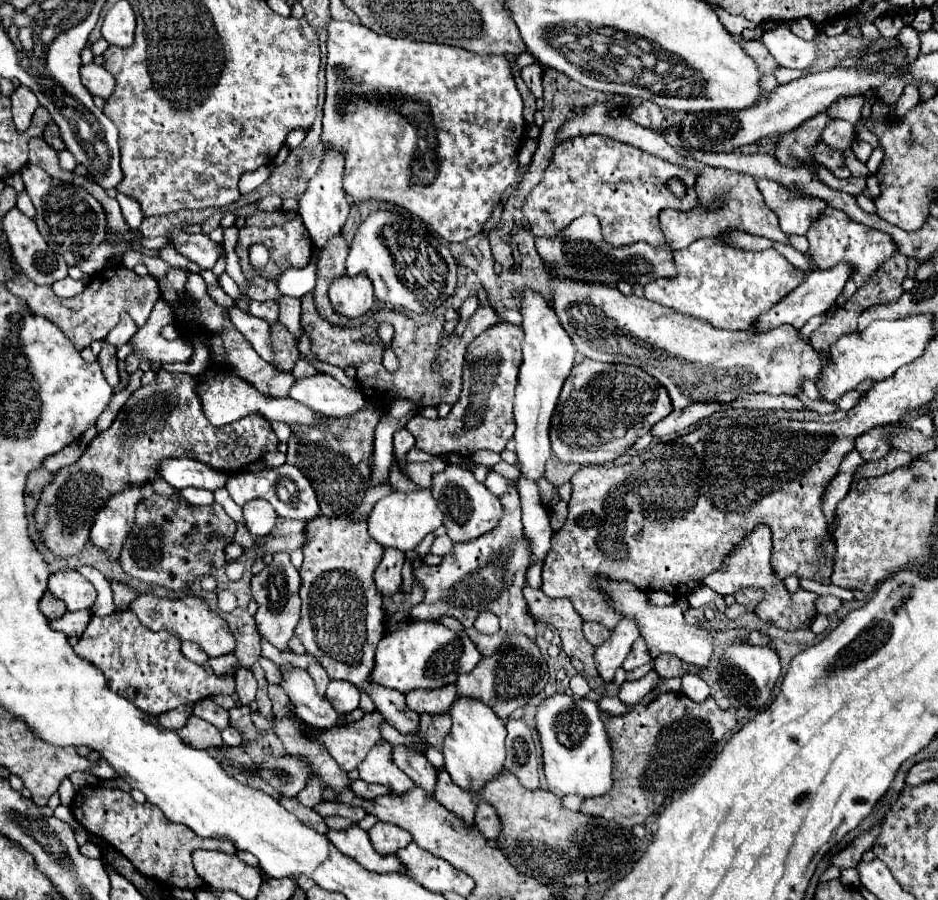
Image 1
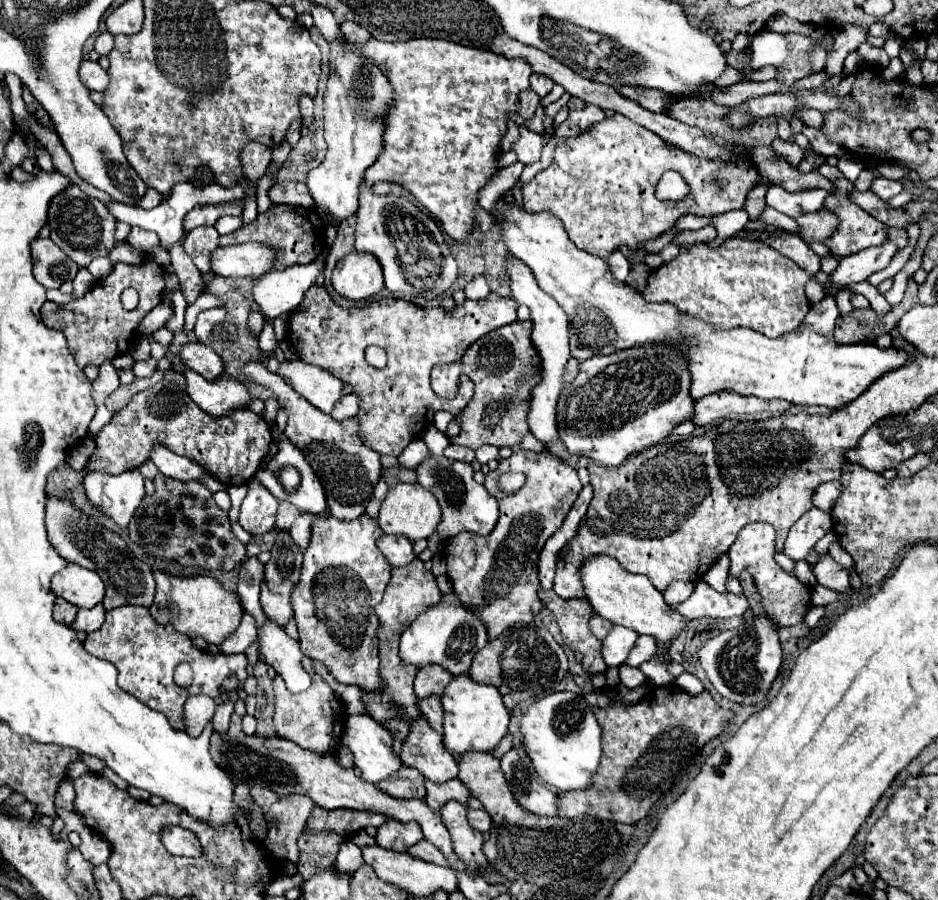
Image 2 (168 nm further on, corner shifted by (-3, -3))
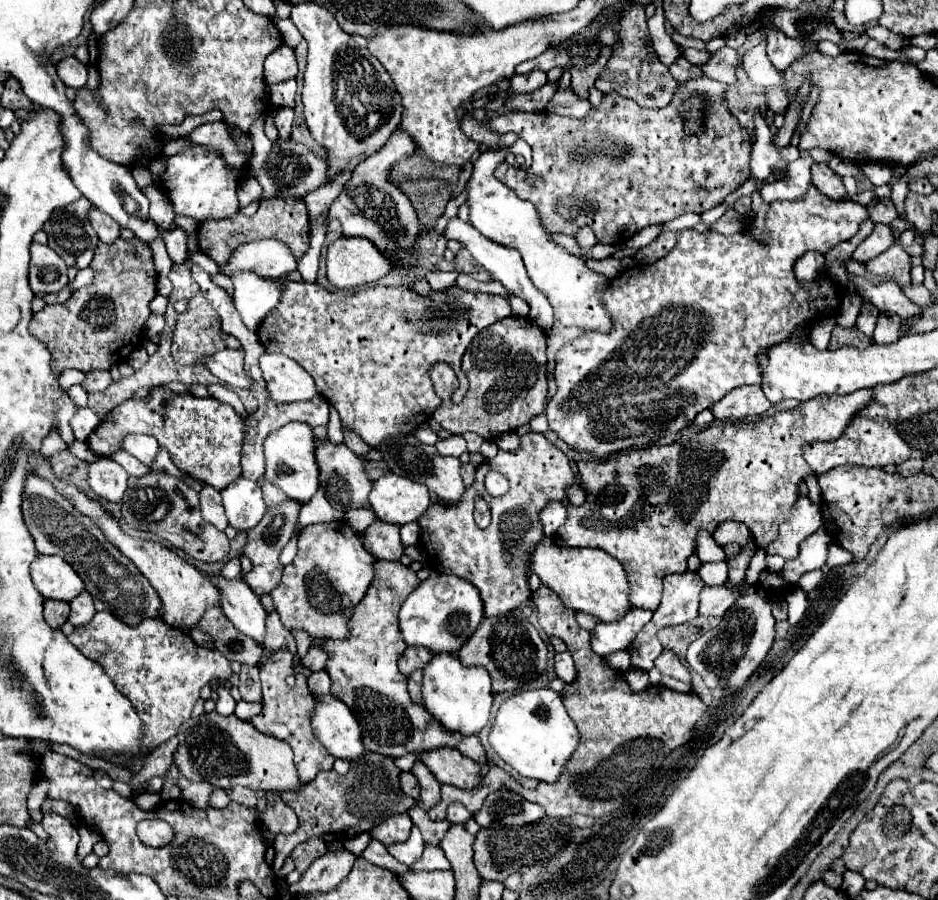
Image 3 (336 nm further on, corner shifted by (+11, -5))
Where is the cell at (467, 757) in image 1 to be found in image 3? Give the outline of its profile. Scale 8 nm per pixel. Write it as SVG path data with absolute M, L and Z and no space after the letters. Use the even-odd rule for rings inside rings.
M434 656L430 660L430 664L424 668L422 698L424 708L446 732L476 736L490 720L492 692L488 672L484 668L462 668L460 660L454 656Z

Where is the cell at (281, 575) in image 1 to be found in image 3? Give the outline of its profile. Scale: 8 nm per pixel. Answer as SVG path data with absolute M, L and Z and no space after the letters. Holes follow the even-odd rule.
M286 500L278 508L268 510L264 514L264 518L260 520L260 524L248 532L248 544L244 548L244 554L250 558L252 570L244 576L244 582L254 590L254 594L258 598L262 598L264 594L270 594L280 584L280 576L284 570L284 566L280 564L280 552L288 544L288 540L294 532L300 506L302 504L294 504L294 500Z

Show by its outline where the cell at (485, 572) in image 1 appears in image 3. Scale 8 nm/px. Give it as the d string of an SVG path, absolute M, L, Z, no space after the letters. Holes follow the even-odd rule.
M530 432L522 436L520 442L522 444L518 452L500 450L492 460L482 462L476 468L474 484L466 490L466 494L454 508L446 508L444 504L432 504L426 510L426 516L422 516L420 520L420 542L426 548L430 568L440 574L454 574L476 586L484 602L486 618L506 616L520 604L528 602L532 594L528 586L530 556L536 550L536 544L544 538L538 514L554 500L566 502L566 490L576 484L566 454L552 446L542 434ZM490 470L498 470L508 478L508 494L492 498L484 490L484 476ZM478 494L488 502L492 512L492 522L484 530L480 530L472 518L474 498Z

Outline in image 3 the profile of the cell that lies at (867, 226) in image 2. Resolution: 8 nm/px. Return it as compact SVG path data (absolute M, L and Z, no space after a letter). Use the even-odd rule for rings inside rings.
M814 164L812 166L812 184L830 200L842 200L846 196L846 188L834 172L830 172L828 164Z

